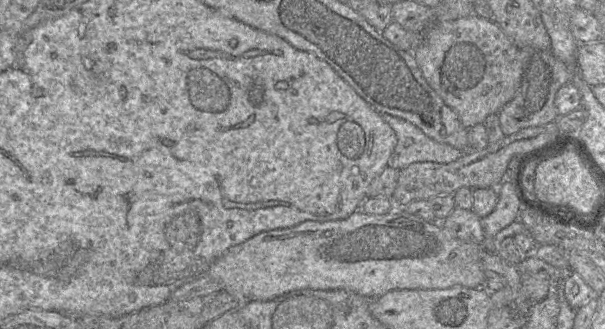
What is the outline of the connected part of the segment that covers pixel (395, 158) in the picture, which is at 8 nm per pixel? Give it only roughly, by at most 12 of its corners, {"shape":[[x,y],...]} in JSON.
{"shape":[[379,113],[397,143],[387,166],[451,163],[462,151],[427,137],[412,123]]}

